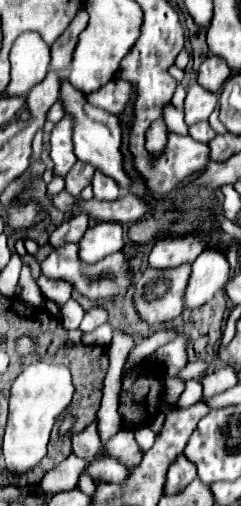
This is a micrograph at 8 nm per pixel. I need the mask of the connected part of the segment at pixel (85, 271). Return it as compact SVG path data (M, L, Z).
M66 244L62 248L52 250L52 254L42 262L42 272L48 278L58 278L58 280L66 278L80 294L88 296L90 300L106 300L106 302L118 302L120 298L124 298L134 280L134 272L130 268L130 258L124 252L106 256L96 264L84 264L78 258L78 244Z

